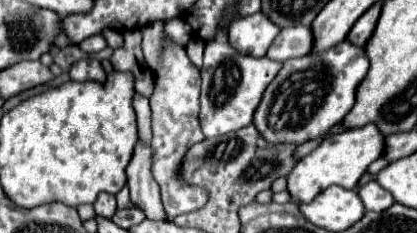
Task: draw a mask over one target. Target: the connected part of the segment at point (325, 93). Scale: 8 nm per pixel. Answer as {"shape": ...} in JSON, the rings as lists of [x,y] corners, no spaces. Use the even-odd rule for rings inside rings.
{"shape":[[[344,39],[342,43],[298,59],[284,61],[276,79],[268,85],[254,125],[270,143],[304,143],[324,135],[330,127],[340,123],[356,101],[356,87],[368,73],[366,49]]]}

